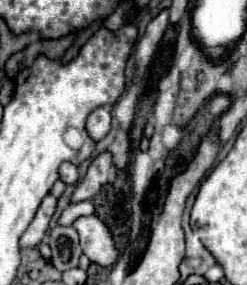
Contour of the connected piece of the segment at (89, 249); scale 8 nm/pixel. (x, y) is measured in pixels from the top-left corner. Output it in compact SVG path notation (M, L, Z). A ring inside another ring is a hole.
M96 215L76 219L74 227L80 233L82 251L92 263L98 263L102 267L110 267L116 263L118 249L114 245L112 233Z

